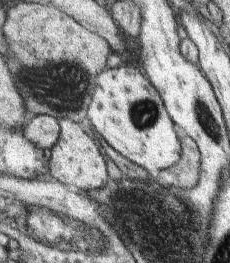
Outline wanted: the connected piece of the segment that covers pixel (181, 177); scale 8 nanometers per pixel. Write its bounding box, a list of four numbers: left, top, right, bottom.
[157,129,201,188]

